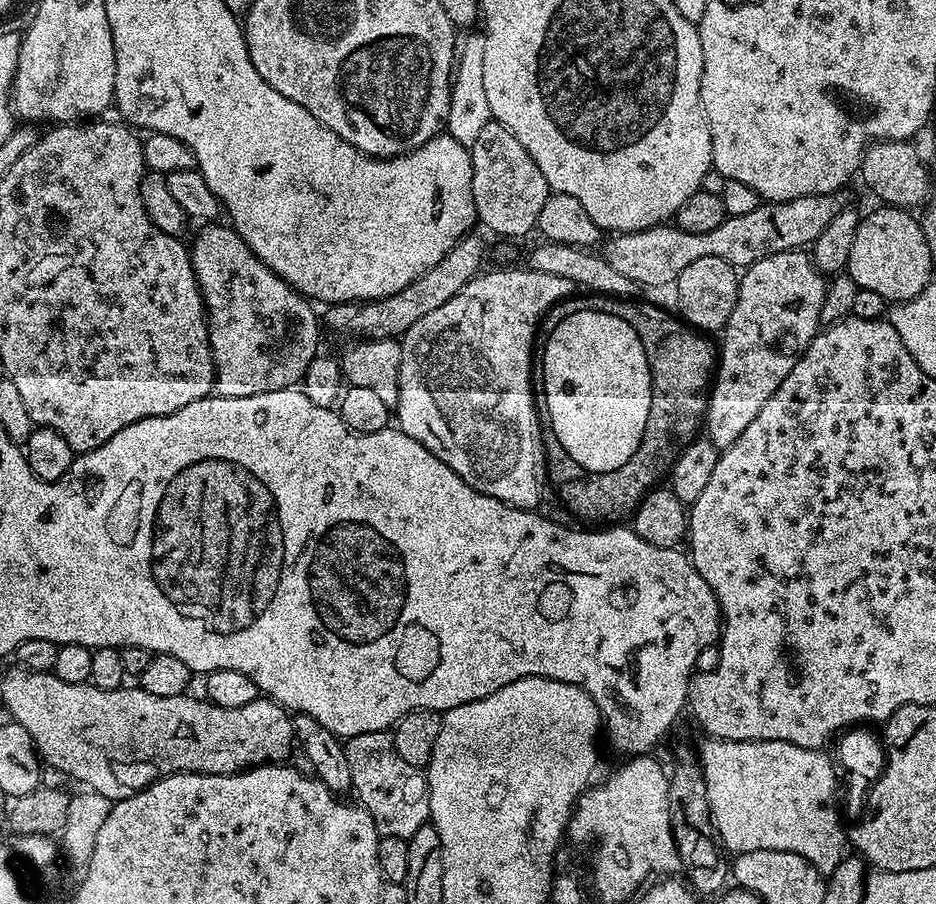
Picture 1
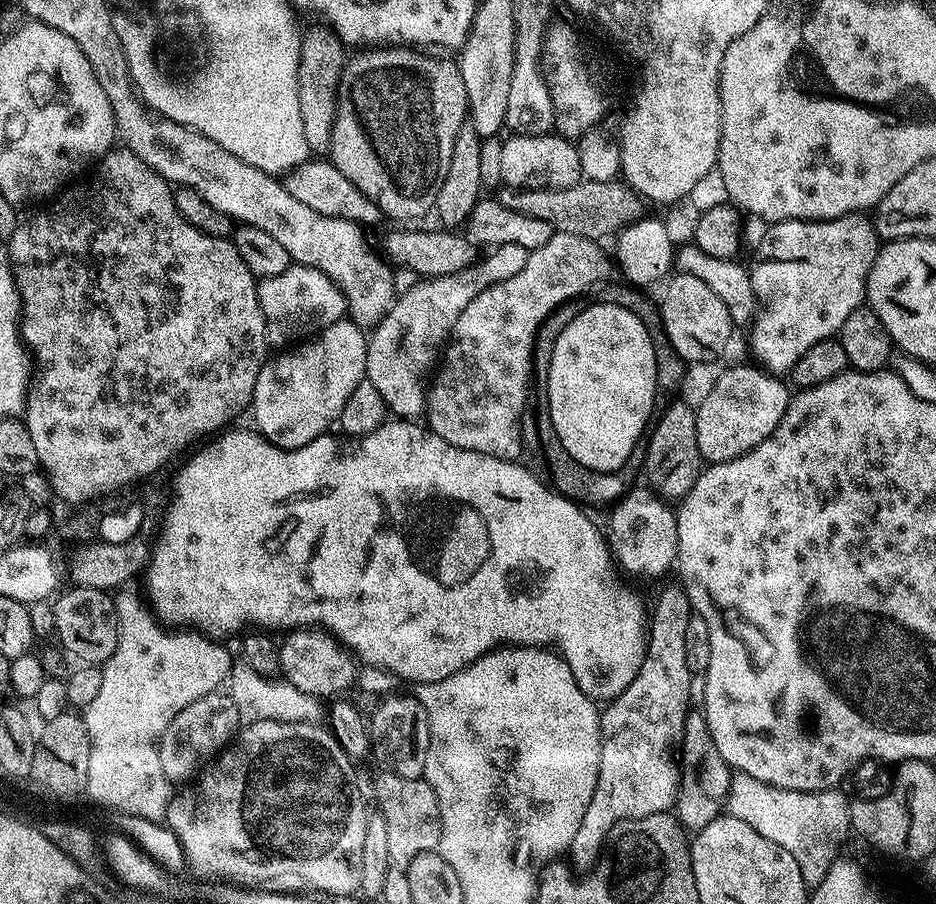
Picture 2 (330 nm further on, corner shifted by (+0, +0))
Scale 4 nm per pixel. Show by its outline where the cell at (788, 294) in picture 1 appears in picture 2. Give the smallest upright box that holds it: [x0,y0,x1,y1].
[746,214,882,374]

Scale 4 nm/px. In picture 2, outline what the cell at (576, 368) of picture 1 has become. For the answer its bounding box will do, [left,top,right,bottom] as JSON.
[546,302,658,472]

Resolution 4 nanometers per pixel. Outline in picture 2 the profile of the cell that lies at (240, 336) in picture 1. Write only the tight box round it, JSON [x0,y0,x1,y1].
[256,262,346,350]

